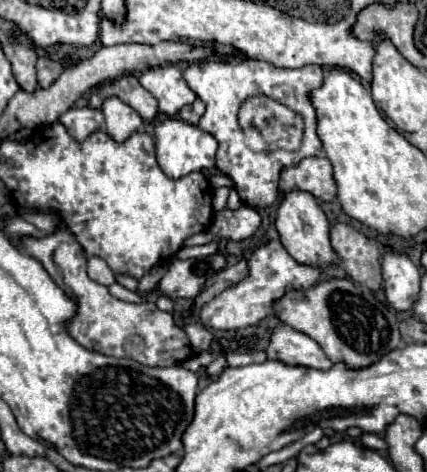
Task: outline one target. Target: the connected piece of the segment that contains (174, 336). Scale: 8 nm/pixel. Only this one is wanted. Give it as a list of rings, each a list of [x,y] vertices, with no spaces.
[[[62,226],[46,238],[22,238],[20,240],[30,256],[42,262],[52,280],[78,304],[78,314],[70,320],[68,330],[72,338],[88,350],[114,356],[132,358],[144,366],[176,366],[194,356],[186,332],[176,324],[174,316],[158,310],[154,302],[130,304],[110,296],[108,288],[90,280],[87,275],[87,260],[84,248],[78,244],[74,234]]]

